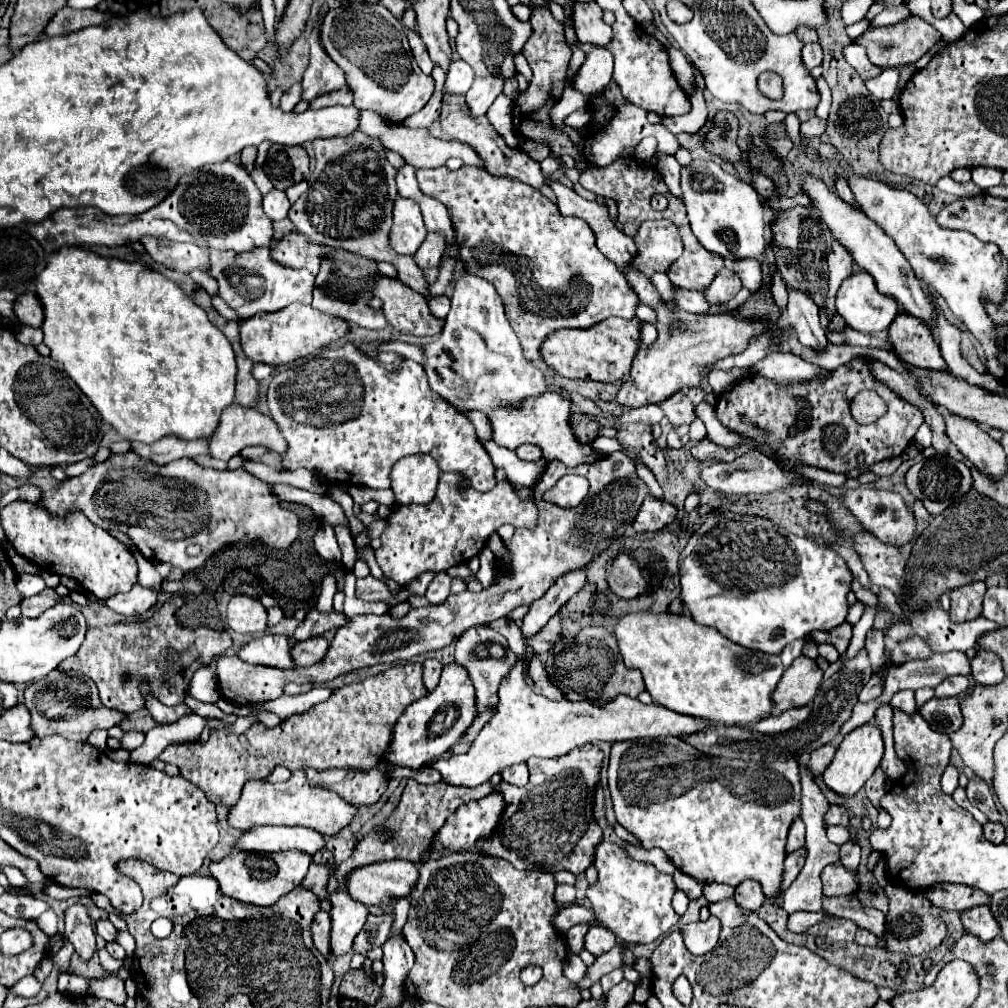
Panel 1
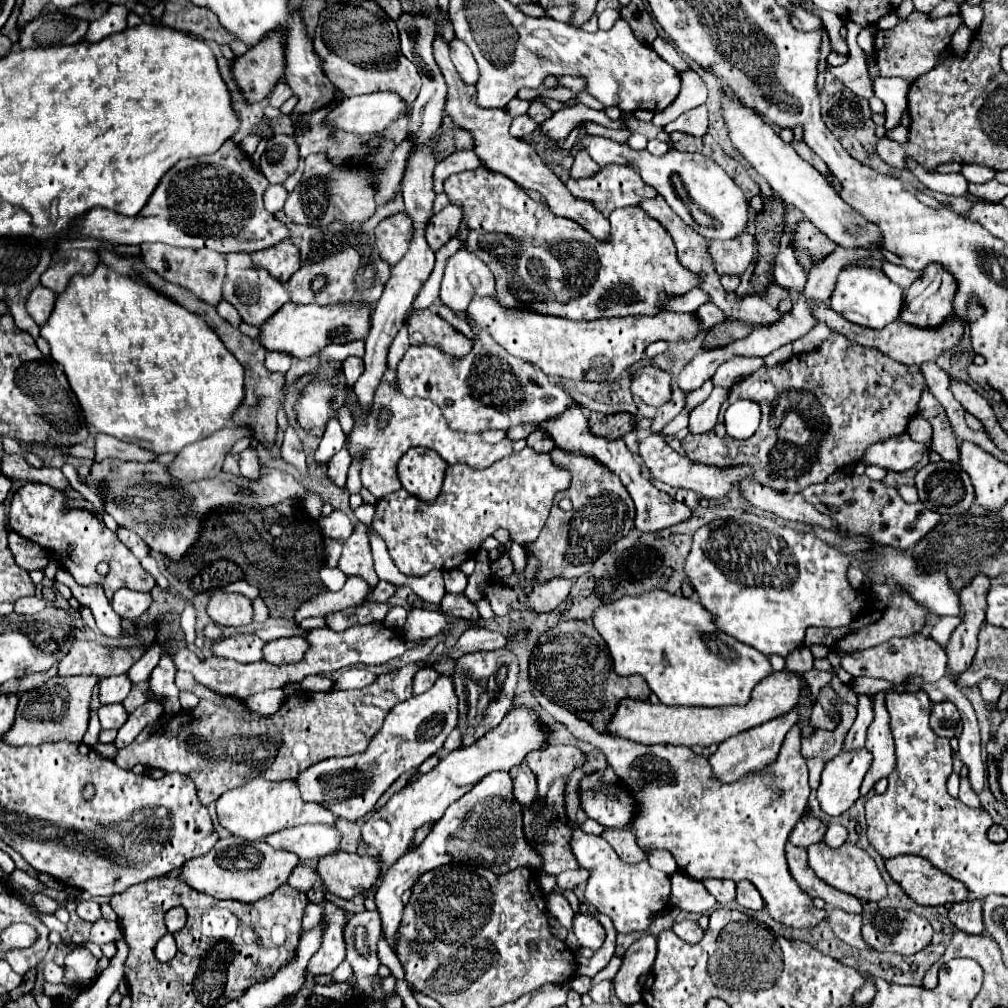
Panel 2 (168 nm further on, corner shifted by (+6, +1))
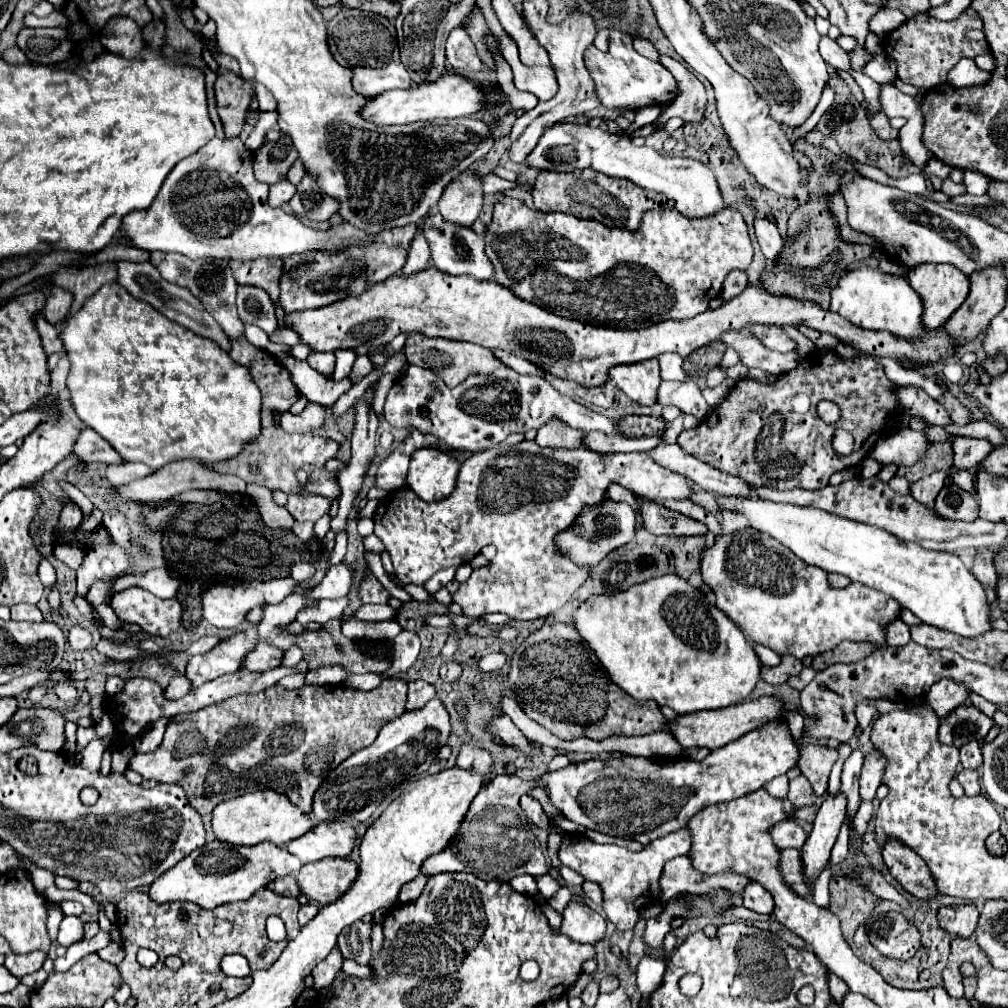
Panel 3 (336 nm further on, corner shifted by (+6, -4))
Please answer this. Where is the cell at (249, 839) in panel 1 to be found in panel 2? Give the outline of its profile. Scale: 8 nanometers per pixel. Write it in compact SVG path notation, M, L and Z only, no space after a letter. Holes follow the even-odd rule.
M297 825L265 837L265 843L275 849L285 849L299 855L301 861L321 859L333 853L339 845L339 831L329 825Z

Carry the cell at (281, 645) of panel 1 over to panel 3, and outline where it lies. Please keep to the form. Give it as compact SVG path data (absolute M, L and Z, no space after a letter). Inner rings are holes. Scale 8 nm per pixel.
M249 628L245 632L237 632L225 642L217 644L213 650L201 656L193 656L185 666L185 676L193 682L193 688L211 682L217 676L237 672L241 668L243 658L257 646L257 630Z

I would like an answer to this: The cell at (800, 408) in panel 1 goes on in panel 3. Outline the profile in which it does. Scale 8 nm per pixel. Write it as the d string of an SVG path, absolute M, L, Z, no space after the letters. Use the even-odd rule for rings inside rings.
M811 352L807 354L801 364L787 374L781 374L773 384L759 384L753 380L739 380L731 394L721 402L721 406L713 408L713 412L699 422L693 430L683 430L677 438L677 444L691 456L701 462L707 462L721 472L733 474L743 478L745 482L757 486L769 486L777 490L791 490L791 488L805 488L817 490L829 484L829 476L847 468L857 466L871 450L873 444L881 438L887 422L897 412L897 396L893 394L893 384L887 380L883 368L871 356L857 356L855 360L841 358L835 352ZM831 400L841 408L841 420L835 424L835 430L847 430L855 438L853 454L841 456L833 450L833 424L825 424L817 416L817 402Z

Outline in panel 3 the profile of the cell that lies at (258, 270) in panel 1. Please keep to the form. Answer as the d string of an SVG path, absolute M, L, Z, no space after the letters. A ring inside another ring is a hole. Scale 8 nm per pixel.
M239 286L237 308L239 308L239 318L245 324L255 324L265 334L275 332L277 328L275 306L265 290L255 286Z

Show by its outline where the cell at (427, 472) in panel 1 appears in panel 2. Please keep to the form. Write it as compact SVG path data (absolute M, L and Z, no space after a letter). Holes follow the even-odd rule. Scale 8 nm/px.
M425 447L409 449L397 463L401 487L421 501L437 499L447 465L439 455Z

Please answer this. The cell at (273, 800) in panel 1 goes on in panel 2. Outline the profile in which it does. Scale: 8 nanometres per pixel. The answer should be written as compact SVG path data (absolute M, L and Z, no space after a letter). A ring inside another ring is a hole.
M255 777L249 783L221 795L217 799L217 819L219 819L221 827L225 827L229 833L233 833L241 839L247 839L247 841L259 841L285 827L295 827L295 825L303 825L303 823L335 825L335 821L337 821L333 811L325 809L325 805L303 801L297 791L297 785L293 781L273 783L263 777Z

